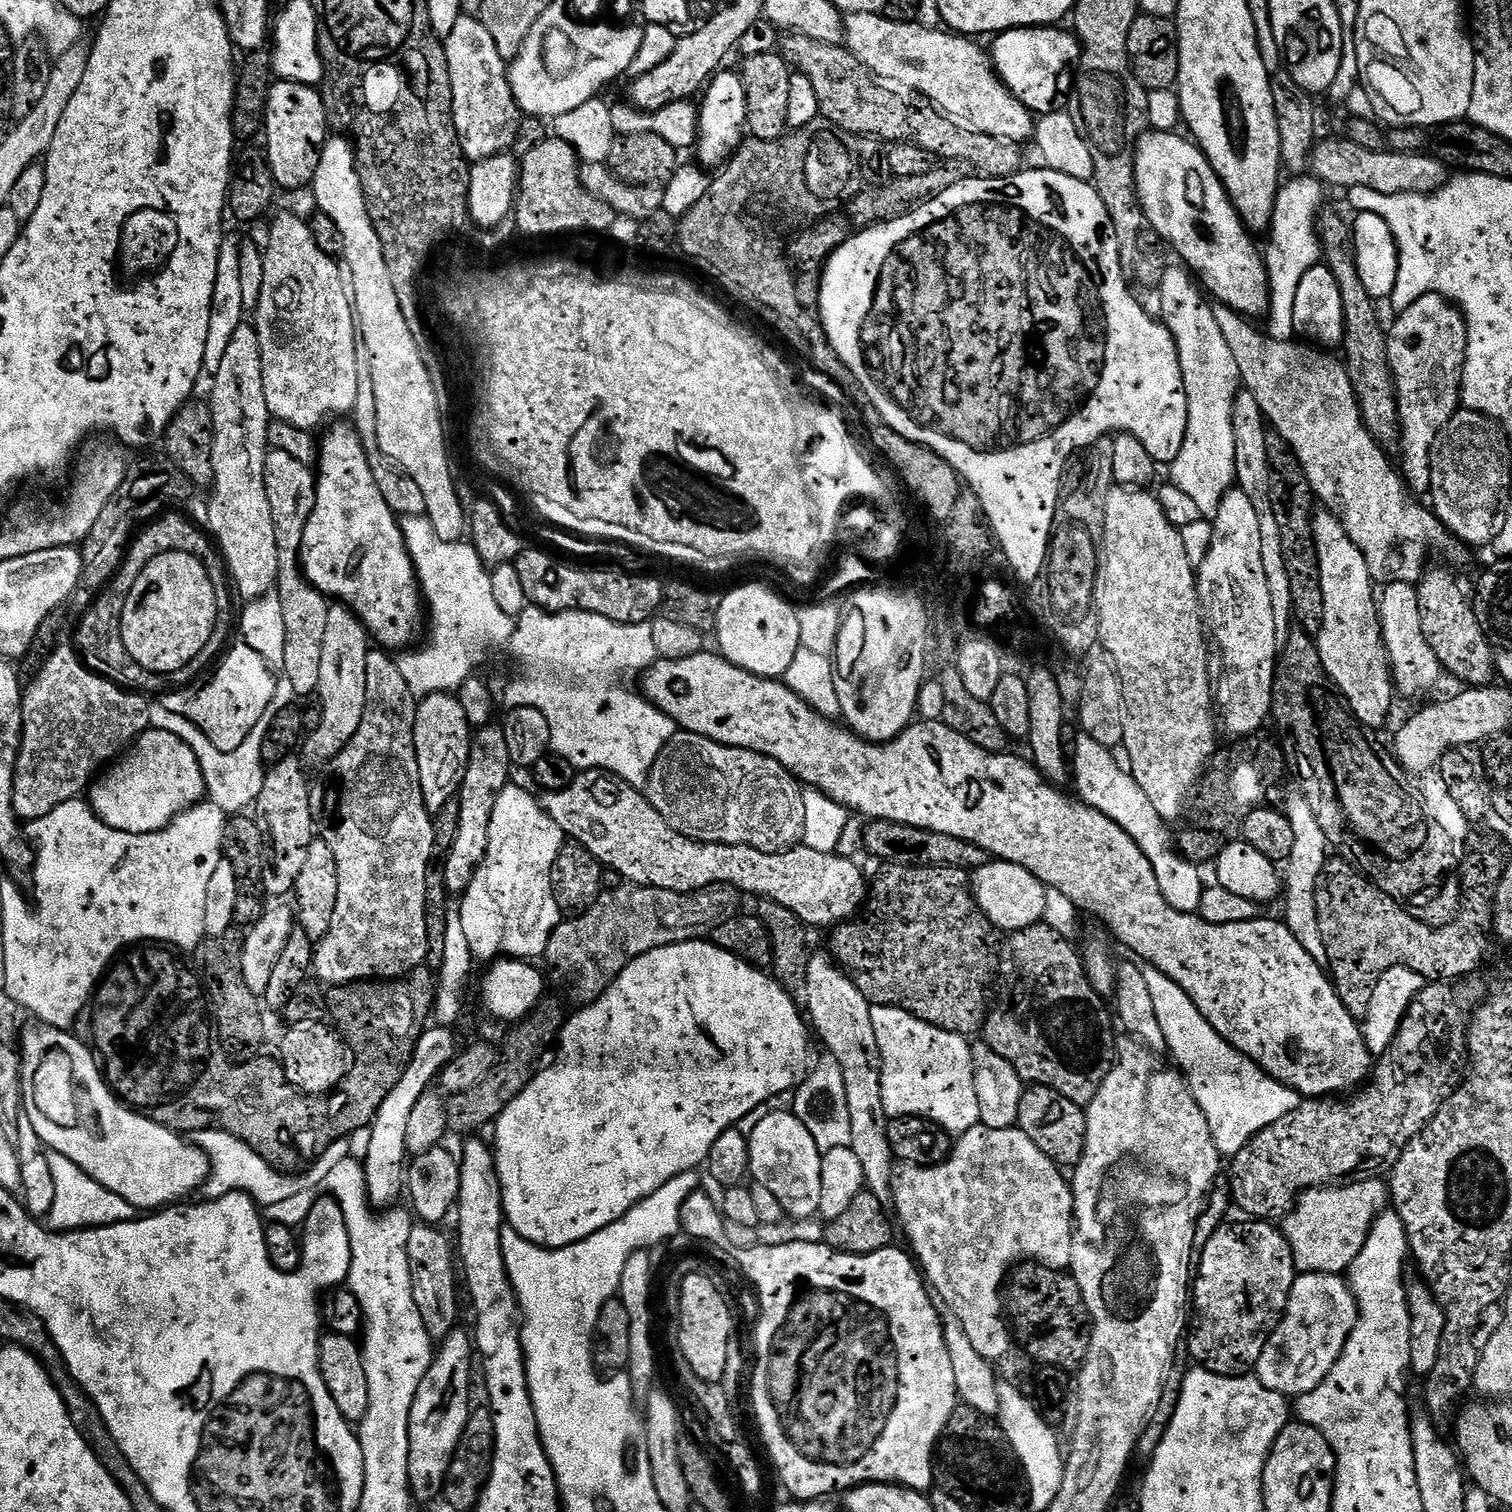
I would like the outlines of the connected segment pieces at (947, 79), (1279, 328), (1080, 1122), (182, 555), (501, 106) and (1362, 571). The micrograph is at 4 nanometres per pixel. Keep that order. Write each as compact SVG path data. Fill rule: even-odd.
M854 14L844 21L846 47L860 59L875 76L881 76L897 86L921 92L928 101L936 105L959 128L969 128L978 134L990 134L999 140L1031 141L1034 136L1034 116L1000 80L992 67L992 58L979 48L975 39L953 34L948 30L924 28L919 23L903 24L885 20L881 14Z
M1300 174L1283 183L1276 196L1272 227L1269 228L1267 246L1264 246L1265 268L1268 276L1269 310L1266 331L1275 341L1288 341L1295 337L1294 303L1298 286L1308 270L1321 261L1318 215L1323 205L1318 191L1319 181L1308 174Z
M1028 1086L1018 1108L1017 1125L1021 1132L1038 1146L1058 1166L1075 1166L1079 1164L1086 1146L1086 1112L1083 1107L1070 1098L1058 1094L1053 1088Z
M165 552L161 556L156 556L154 562L150 562L150 566L142 570L142 574L138 574L138 582L134 582L134 590L130 590L130 598L126 598L126 606L122 610L122 622L120 623L122 642L126 650L130 650L130 658L134 658L138 666L161 674L180 672L186 665L199 661L200 651L211 642L212 635L216 632L216 615L220 612L220 604L216 601L216 589L218 589L218 584L210 580L208 569L202 566L202 562L192 552Z
M461 14L443 45L450 70L452 117L464 159L475 162L515 149L522 113L508 81L509 65L498 54L498 46L494 46L484 21Z
M1320 510L1312 517L1314 546L1320 567L1320 589L1324 611L1320 636L1315 637L1322 666L1332 681L1348 699L1348 706L1365 729L1380 728L1392 708L1394 681L1388 662L1388 649L1380 631L1377 593L1372 593L1374 581L1362 550L1350 542L1350 534L1338 522L1334 513Z

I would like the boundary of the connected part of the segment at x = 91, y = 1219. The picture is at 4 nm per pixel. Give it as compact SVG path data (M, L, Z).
M47 1151L48 1165L55 1185L54 1206L46 1217L46 1224L54 1232L74 1232L82 1228L104 1228L108 1224L120 1224L124 1220L133 1219L134 1209L128 1205L124 1198L119 1198L118 1194L108 1191L98 1182L94 1182L82 1169L70 1162L65 1155L58 1154L57 1151Z

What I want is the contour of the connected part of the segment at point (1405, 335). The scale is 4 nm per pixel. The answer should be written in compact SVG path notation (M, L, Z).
M1428 294L1414 302L1410 307L1403 309L1400 316L1393 322L1388 332L1388 361L1392 367L1392 379L1396 381L1396 405L1400 411L1400 450L1398 459L1404 463L1402 475L1405 484L1413 493L1431 493L1432 475L1430 474L1430 454L1434 446L1434 438L1454 418L1454 414L1461 411L1462 401L1460 387L1462 374L1466 362L1468 349L1468 327L1460 309L1438 294Z

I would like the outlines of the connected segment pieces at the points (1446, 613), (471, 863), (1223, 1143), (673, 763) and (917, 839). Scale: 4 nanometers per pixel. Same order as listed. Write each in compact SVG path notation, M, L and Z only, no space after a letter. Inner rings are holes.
M1429 567L1416 588L1422 614L1422 634L1426 642L1430 642L1430 650L1434 650L1445 673L1457 676L1474 688L1491 685L1497 675L1494 645L1478 622L1469 593L1467 596L1460 589L1454 573L1447 572L1447 567L1441 567Z
M485 726L475 729L466 774L458 793L461 802L458 836L442 860L445 868L445 886L448 887L449 893L467 892L474 874L480 869L488 849L494 804L500 791L509 784L511 776L508 775L511 772L514 772L514 765L510 758L510 750L506 750L506 734L503 727Z
M1144 964L1143 970L1154 1002L1154 1010L1158 1014L1158 1023L1162 1026L1162 1034L1168 1043L1167 1051L1172 1052L1171 1063L1183 1076L1198 1106L1202 1106L1202 1114L1206 1114L1206 1122L1210 1122L1210 1134L1214 1134L1214 1142L1218 1146L1221 1157L1234 1158L1258 1133L1286 1118L1286 1114L1290 1114L1300 1105L1302 1097L1293 1088L1288 1088L1279 1080L1267 1076L1254 1061L1243 1056L1237 1048L1227 1044L1214 1030L1214 1026L1206 1022L1198 1006L1194 1006L1194 1002L1186 994L1186 990L1178 986L1178 982L1166 978L1162 970L1149 964Z
M683 730L674 733L648 772L646 795L671 828L703 844L741 844L763 852L782 852L799 845L804 835L804 792L791 772L774 758L745 748L731 748L702 734Z
M868 820L864 828L864 848L876 860L885 860L885 865L910 866L911 868L963 868L975 870L989 863L986 850L954 838L950 834L938 834L925 828L906 826L889 820Z

